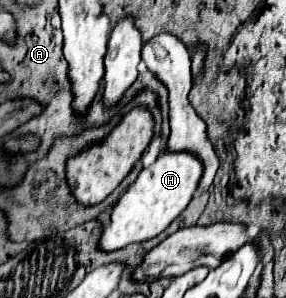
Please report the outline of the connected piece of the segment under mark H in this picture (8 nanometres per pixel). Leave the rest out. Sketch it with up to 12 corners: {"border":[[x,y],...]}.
{"border":[[164,151],[118,199],[100,249],[162,233],[202,177]]}

